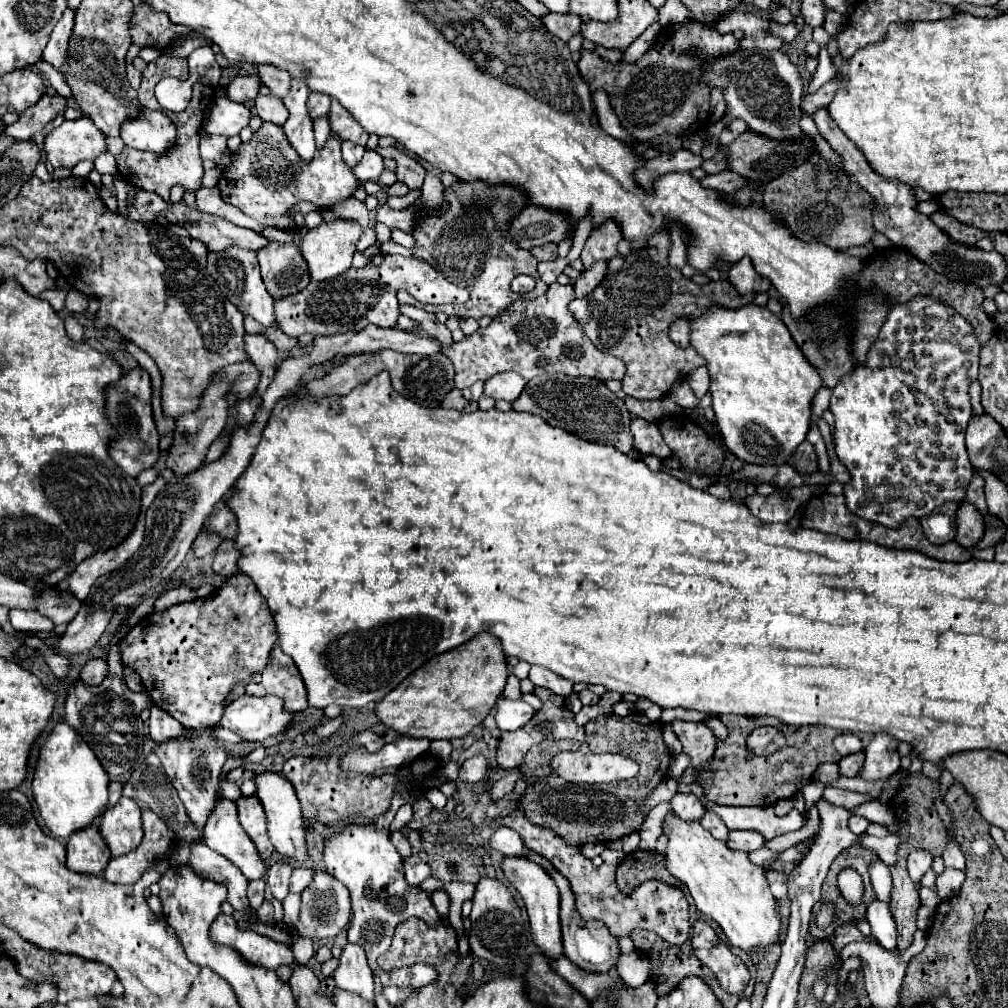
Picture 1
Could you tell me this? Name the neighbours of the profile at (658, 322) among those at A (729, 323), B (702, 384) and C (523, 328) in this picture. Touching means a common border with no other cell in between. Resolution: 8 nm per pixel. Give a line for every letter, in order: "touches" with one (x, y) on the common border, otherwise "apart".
A: touches (720, 307)
B: touches (694, 370)
C: touches (593, 342)

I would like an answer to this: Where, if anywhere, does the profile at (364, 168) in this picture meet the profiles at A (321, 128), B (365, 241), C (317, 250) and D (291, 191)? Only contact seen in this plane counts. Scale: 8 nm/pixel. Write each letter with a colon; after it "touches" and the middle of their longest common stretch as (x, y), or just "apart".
A: apart
B: apart
C: apart
D: touches (356, 177)

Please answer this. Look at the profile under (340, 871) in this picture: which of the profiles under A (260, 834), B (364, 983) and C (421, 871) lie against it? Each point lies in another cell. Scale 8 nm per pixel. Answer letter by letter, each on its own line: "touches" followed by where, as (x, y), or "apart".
A: apart
B: touches (365, 955)
C: touches (405, 876)

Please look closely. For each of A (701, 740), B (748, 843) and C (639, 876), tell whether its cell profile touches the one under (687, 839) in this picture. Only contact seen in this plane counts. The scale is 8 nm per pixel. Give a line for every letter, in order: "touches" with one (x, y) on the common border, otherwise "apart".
A: apart
B: touches (735, 849)
C: touches (669, 871)

